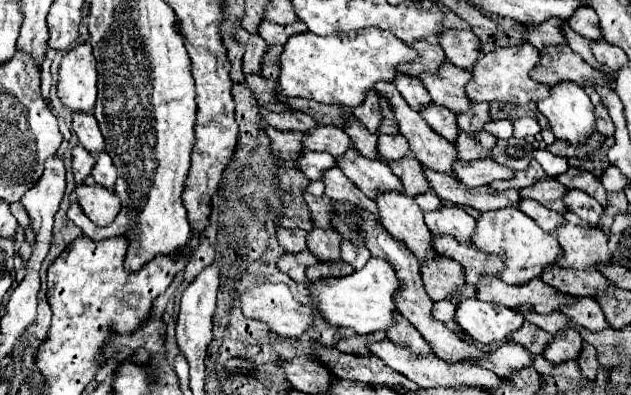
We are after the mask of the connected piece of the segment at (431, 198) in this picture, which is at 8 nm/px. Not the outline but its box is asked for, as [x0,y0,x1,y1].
[414,191,442,211]

